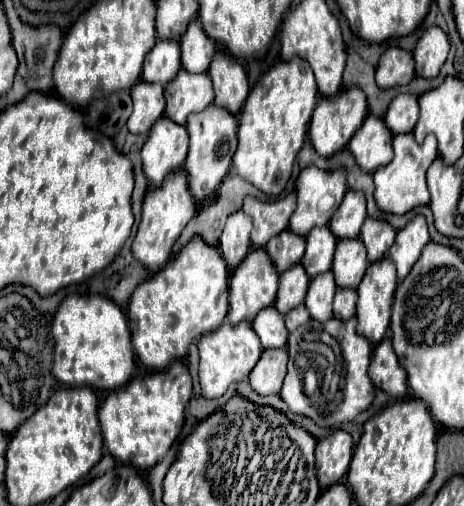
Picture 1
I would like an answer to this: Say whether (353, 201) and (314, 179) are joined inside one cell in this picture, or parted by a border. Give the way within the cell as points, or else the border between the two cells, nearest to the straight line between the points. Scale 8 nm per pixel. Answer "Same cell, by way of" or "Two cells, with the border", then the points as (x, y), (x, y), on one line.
Two cells, with the border (328, 225), (332, 214), (339, 208), (348, 190)

